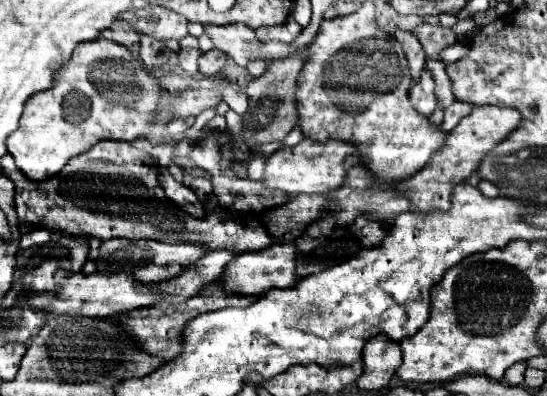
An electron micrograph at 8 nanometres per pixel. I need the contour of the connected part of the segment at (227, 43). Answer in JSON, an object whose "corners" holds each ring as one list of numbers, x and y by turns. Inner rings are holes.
{"corners":[[226,24,226,26,204,26,204,32,212,40,212,46,220,52,226,52,242,68,248,60,258,58,260,40,254,30,244,24]]}

